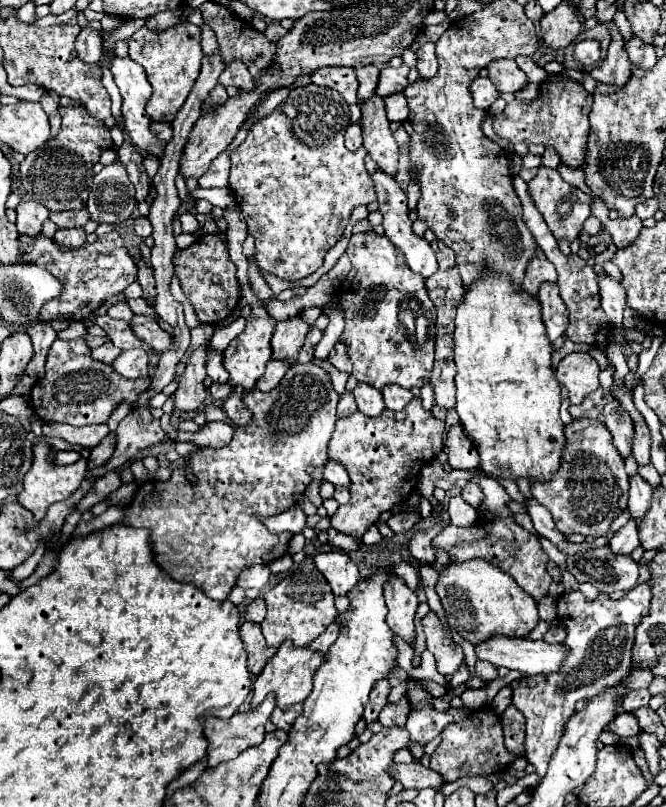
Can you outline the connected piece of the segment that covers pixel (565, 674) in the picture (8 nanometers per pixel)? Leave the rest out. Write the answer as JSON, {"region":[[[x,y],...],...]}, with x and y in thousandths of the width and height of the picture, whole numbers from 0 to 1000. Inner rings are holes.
{"region":[[[955,725],[928,745],[913,745],[907,735],[901,735],[892,745],[883,745],[871,732],[856,732],[838,740],[838,770],[850,777],[847,799],[853,802],[853,812],[841,824],[838,834],[811,834],[805,839],[784,839],[769,844],[769,871],[772,876],[790,888],[790,941],[805,950],[805,958],[817,963],[823,945],[847,911],[847,898],[865,884],[865,871],[871,866],[889,866],[901,861],[907,854],[928,849],[943,831],[949,829],[949,799],[952,799],[952,782],[961,774],[964,765],[973,760],[976,750],[976,725]]]}

